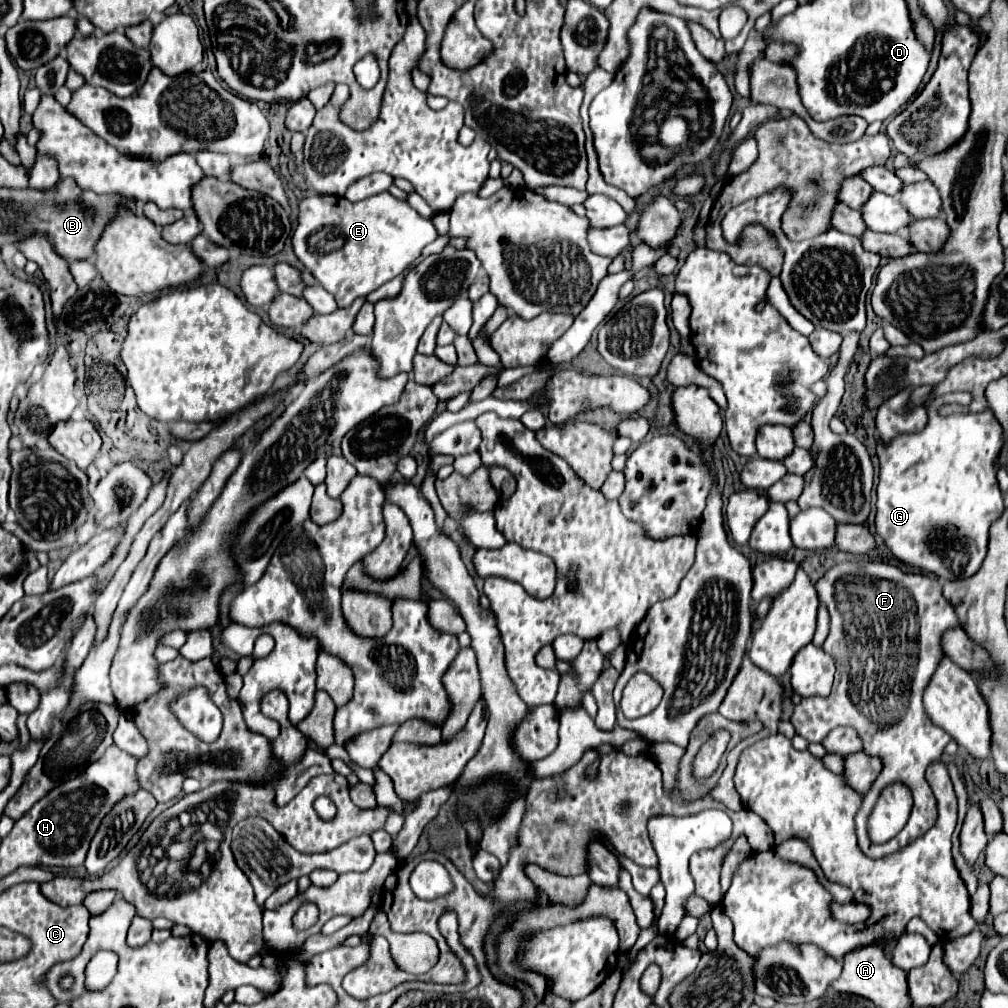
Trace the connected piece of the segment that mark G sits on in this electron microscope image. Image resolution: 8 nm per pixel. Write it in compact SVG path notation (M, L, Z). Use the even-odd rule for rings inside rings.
M949 393L935 399L929 407L929 423L921 433L901 435L889 447L877 445L881 461L877 485L877 535L889 547L895 559L905 565L923 569L941 579L967 579L981 567L987 555L989 529L1003 513L1003 497L995 479L993 459L1003 447L1003 429L991 411L939 415L943 405L969 405L969 393Z

